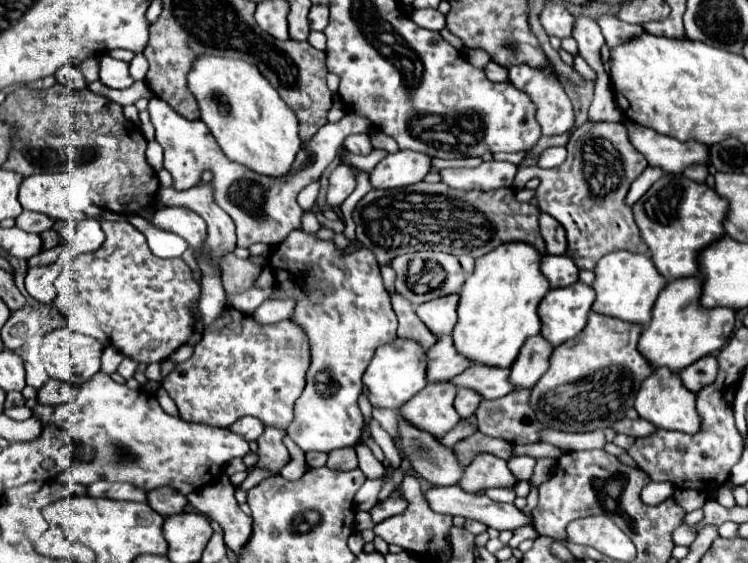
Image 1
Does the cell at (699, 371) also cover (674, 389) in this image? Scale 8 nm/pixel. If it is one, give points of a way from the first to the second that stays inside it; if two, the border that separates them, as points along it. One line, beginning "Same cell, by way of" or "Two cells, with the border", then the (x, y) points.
Two cells, with the border (679, 374), (680, 380), (684, 383), (684, 386), (686, 386), (688, 390), (697, 393)

